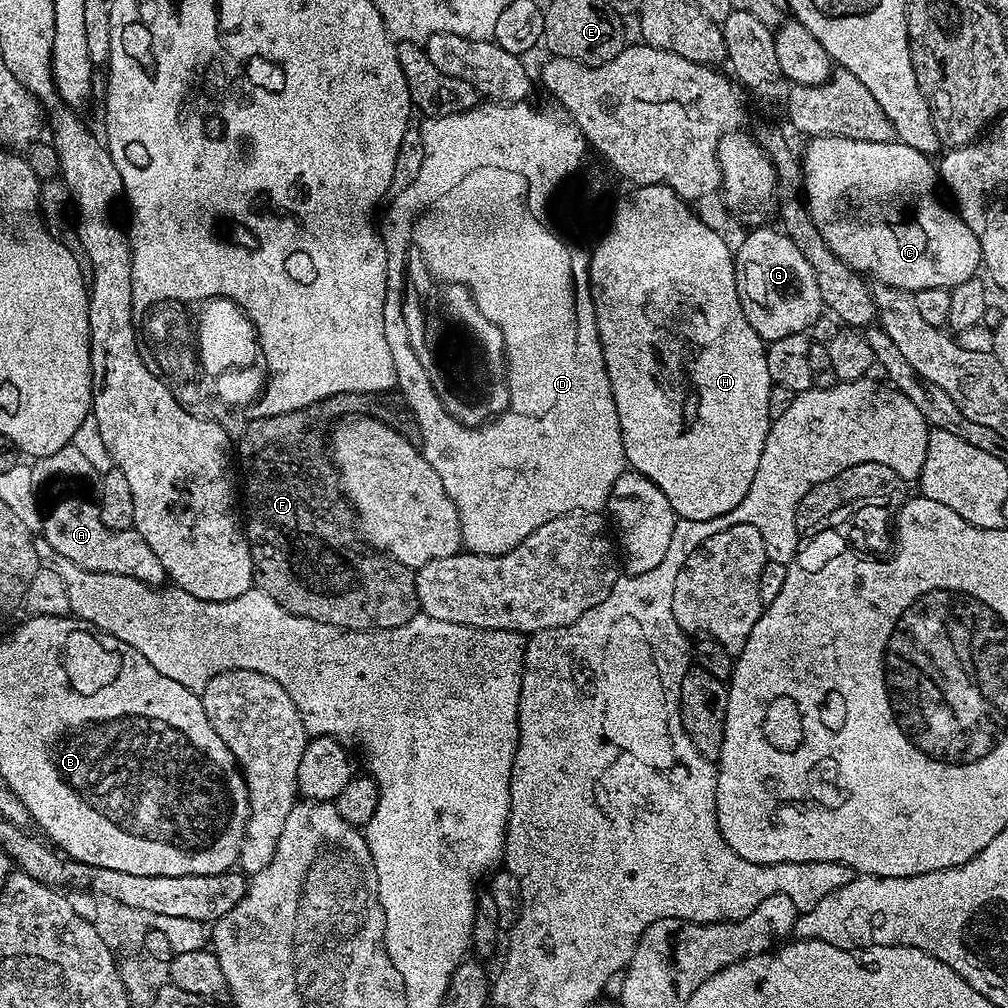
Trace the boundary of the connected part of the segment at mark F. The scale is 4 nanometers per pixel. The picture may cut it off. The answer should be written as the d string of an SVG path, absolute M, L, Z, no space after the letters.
M395 391L390 392L343 392L342 394L334 394L330 398L322 398L318 402L314 402L310 406L302 406L302 410L294 410L293 412L287 412L286 414L274 414L270 418L258 418L257 420L248 420L244 425L244 432L238 437L238 468L244 471L244 492L242 488L242 504L248 507L248 520L246 516L246 535L248 538L248 545L250 546L250 558L252 559L252 582L255 587L260 588L266 594L270 594L270 598L274 598L274 602L278 602L278 606L282 606L290 614L295 616L301 616L302 618L310 618L314 622L322 622L323 624L329 624L334 626L338 630L351 630L353 632L366 632L369 630L375 630L377 628L393 628L394 626L402 626L406 622L410 622L410 618L414 618L420 612L420 603L418 602L418 590L416 589L416 573L413 569L402 566L402 562L398 562L394 557L387 556L384 552L378 552L375 548L369 546L362 539L357 525L354 523L354 513L352 511L352 505L348 503L348 498L344 494L343 487L340 483L340 475L336 472L336 466L332 463L329 456L330 448L330 429L333 427L334 422L339 422L345 418L351 417L353 414L357 416L374 416L378 420L383 420L386 424L391 424L404 436L407 436L409 440L416 442L420 438L420 427L418 422L414 418L414 414L410 410L410 406L402 399L398 399Z

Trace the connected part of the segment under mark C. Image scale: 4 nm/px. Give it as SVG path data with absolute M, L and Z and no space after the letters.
M813 136L807 141L808 145L804 148L802 155L802 167L804 169L804 199L808 201L808 213L822 238L826 238L826 246L838 254L842 262L849 264L855 272L873 276L873 281L901 288L910 293L927 288L946 288L953 289L962 282L973 279L977 275L976 271L981 271L982 261L980 258L980 247L978 238L974 238L974 230L964 224L964 219L960 217L951 207L948 208L936 197L936 184L938 188L938 172L927 155L910 146L899 142L887 144L886 142L862 142L854 138L845 136Z

